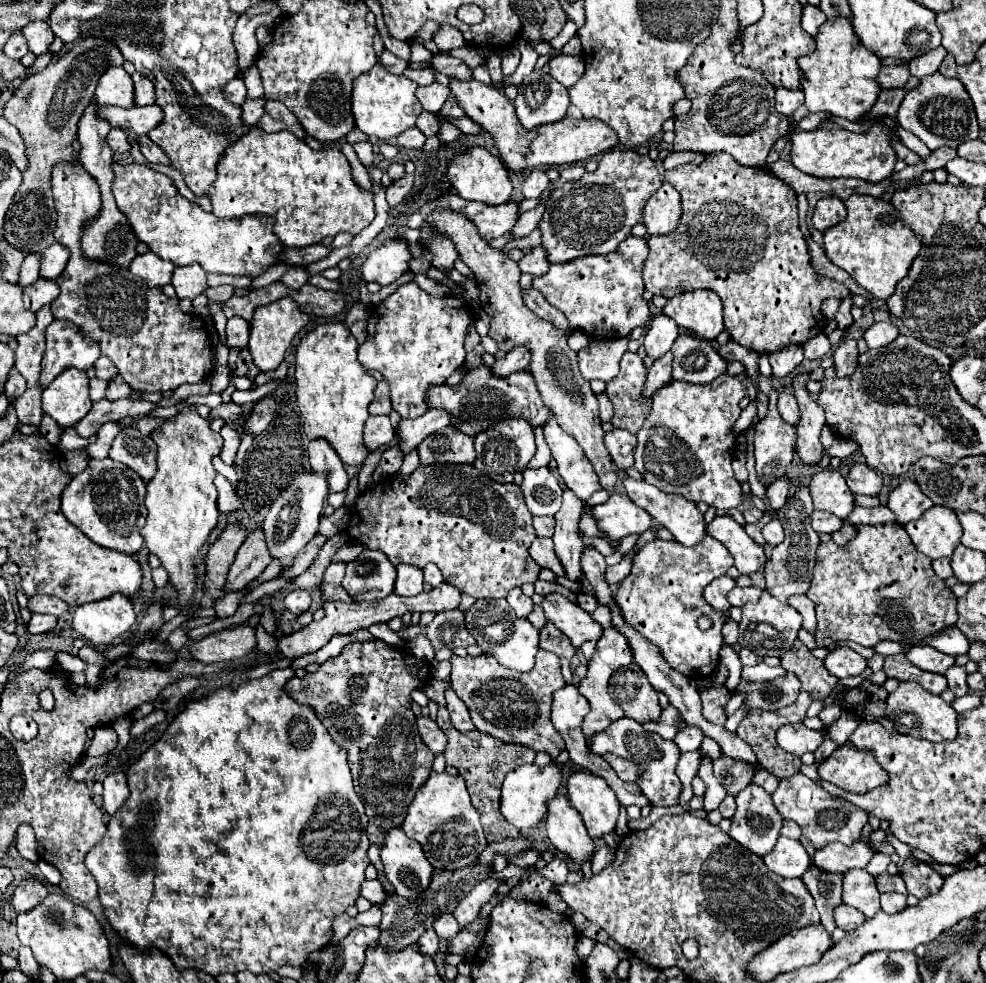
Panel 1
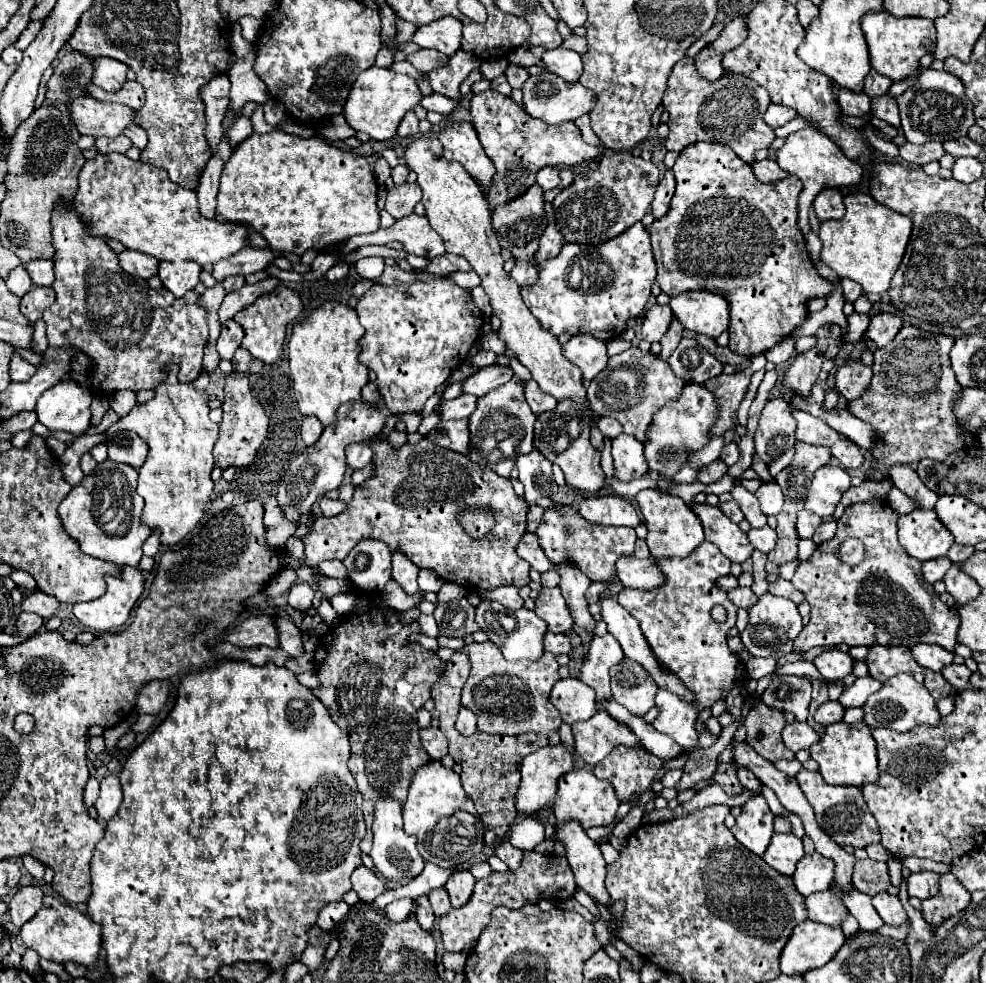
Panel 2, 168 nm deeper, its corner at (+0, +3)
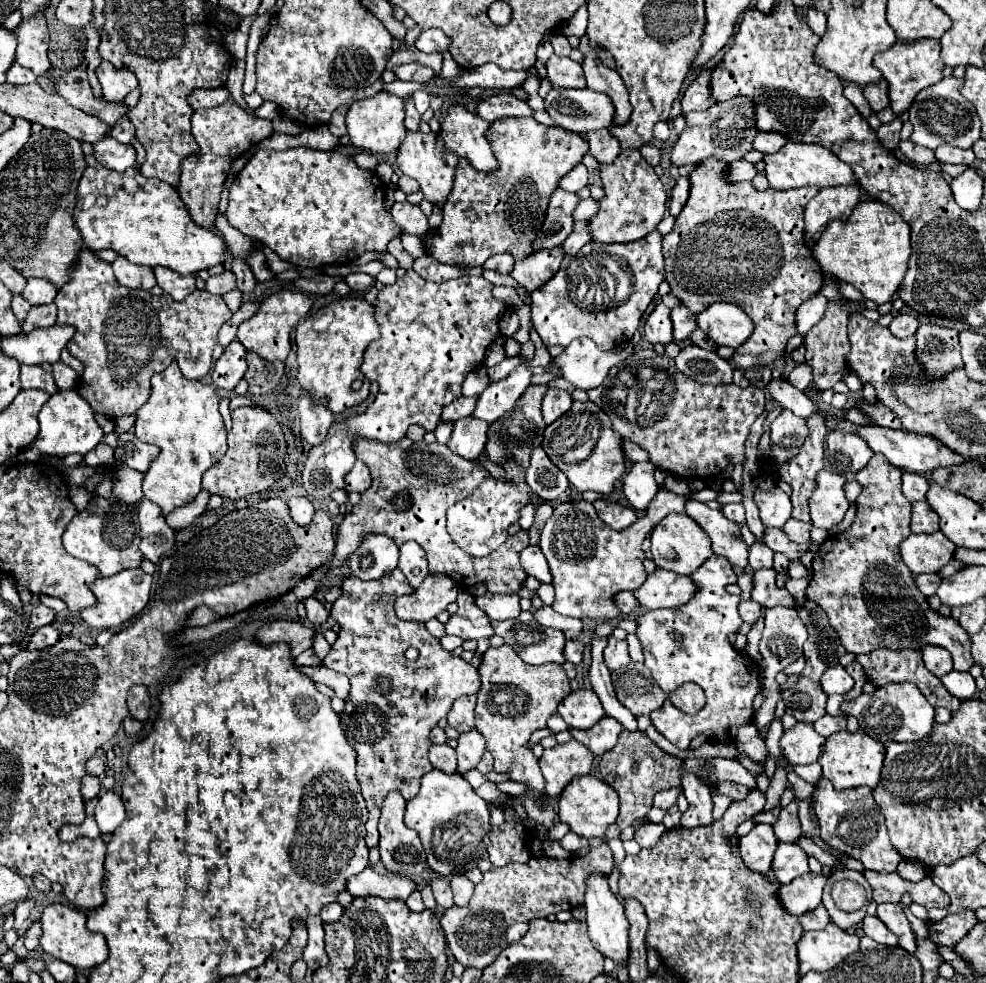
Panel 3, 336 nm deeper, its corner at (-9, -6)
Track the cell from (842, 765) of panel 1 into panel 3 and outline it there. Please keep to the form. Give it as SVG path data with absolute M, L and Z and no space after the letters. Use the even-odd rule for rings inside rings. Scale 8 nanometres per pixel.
M863 730L857 732L837 732L827 738L823 752L819 756L819 764L823 766L823 776L833 782L837 790L855 788L855 786L869 786L875 788L879 784L879 774L885 758L885 746L871 736L867 736Z

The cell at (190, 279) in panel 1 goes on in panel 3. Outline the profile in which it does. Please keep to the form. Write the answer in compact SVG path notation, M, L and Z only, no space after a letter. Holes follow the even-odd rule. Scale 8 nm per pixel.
M155 266L153 268L157 284L163 288L165 294L169 294L171 298L175 298L177 302L181 302L185 296L189 296L195 290L195 276L183 276L177 274L173 270L167 270L163 266Z

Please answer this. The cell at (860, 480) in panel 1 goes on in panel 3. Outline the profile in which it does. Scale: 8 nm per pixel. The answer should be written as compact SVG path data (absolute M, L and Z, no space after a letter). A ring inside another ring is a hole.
M833 430L827 436L825 442L825 460L839 466L839 472L859 472L869 458L873 456L873 450L867 446L867 442L857 434L845 434L841 430Z

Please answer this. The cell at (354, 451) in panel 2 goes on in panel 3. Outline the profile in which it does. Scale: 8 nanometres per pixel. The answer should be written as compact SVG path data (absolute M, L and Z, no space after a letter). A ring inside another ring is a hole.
M357 460L355 466L349 470L349 474L345 476L345 490L347 492L359 492L359 494L363 494L369 486L371 486L369 468L363 462Z

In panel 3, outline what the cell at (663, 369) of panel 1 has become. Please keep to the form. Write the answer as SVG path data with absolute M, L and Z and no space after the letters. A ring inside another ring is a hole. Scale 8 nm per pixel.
M677 304L671 308L671 320L673 320L673 334L677 344L683 344L689 338L689 334L697 328L695 314L683 304Z

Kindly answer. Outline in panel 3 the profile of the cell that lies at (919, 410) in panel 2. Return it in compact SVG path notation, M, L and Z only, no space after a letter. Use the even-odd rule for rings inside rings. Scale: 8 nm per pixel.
M921 324L917 330L917 358L927 366L929 376L945 376L963 368L955 328Z

